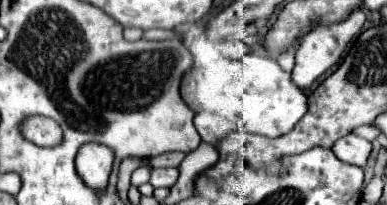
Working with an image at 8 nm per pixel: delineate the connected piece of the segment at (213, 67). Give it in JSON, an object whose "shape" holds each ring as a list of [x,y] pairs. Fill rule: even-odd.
{"shape":[[[249,53],[243,59],[229,59],[223,55],[195,55],[193,67],[181,79],[181,97],[195,111],[211,109],[211,91],[221,95],[221,103],[213,105],[217,113],[235,121],[247,133],[259,133],[265,137],[279,137],[289,133],[297,121],[307,113],[307,95],[291,81],[291,75],[285,73],[277,61],[271,57],[259,57]]]}

